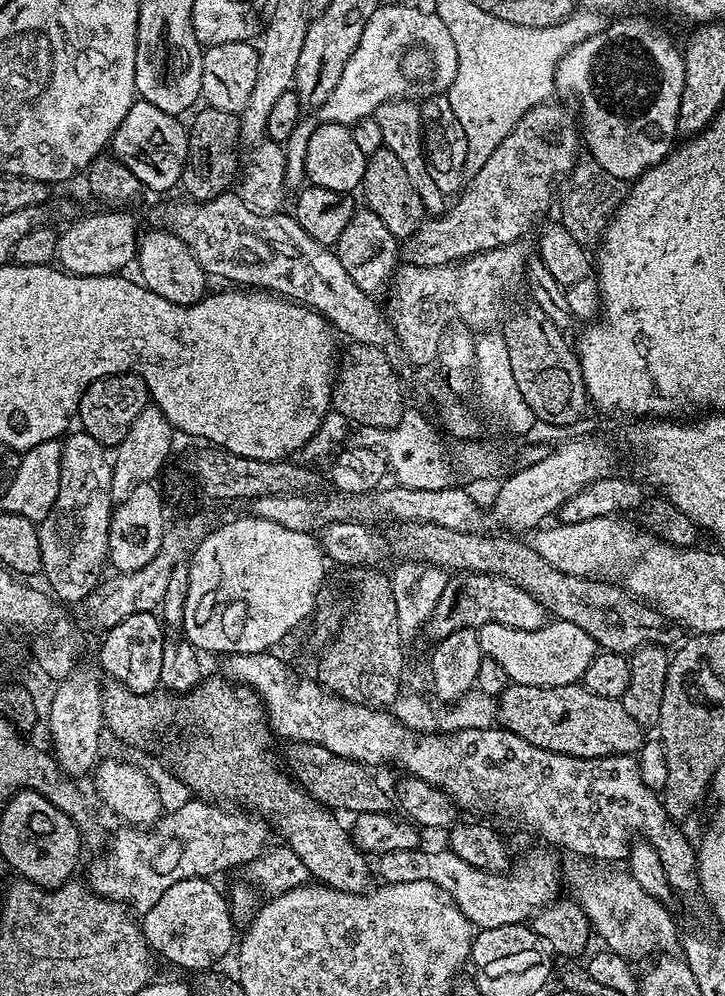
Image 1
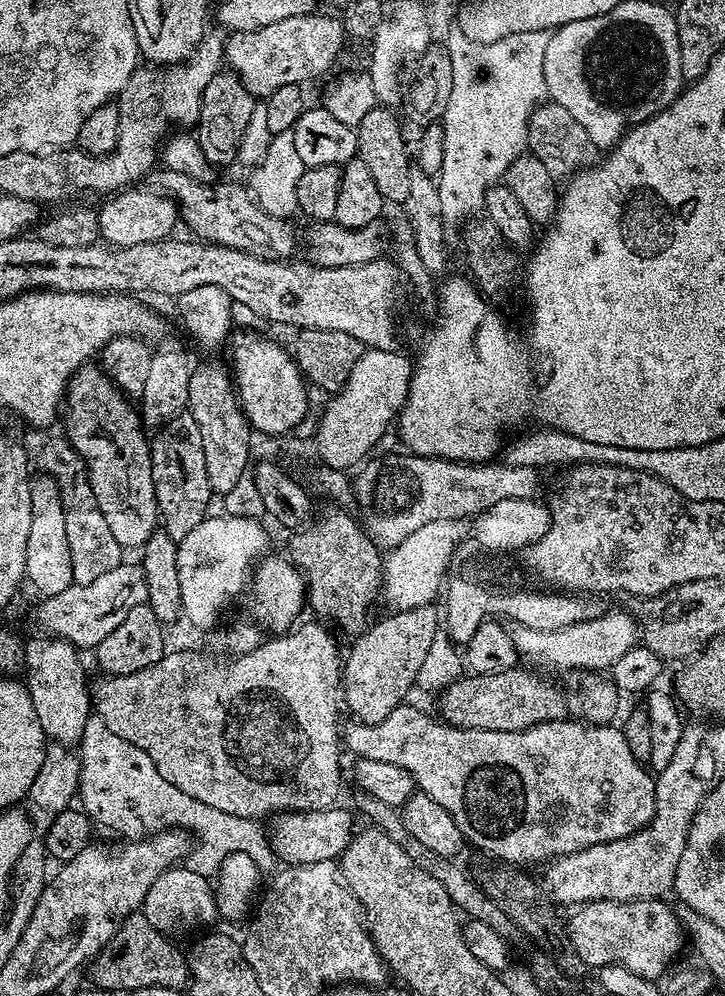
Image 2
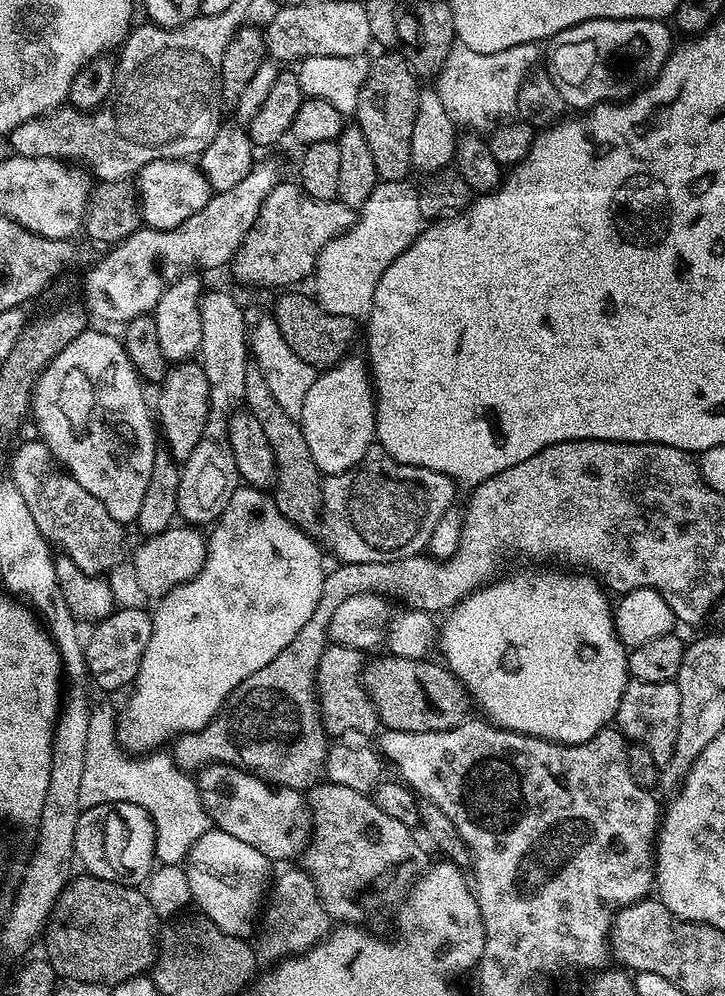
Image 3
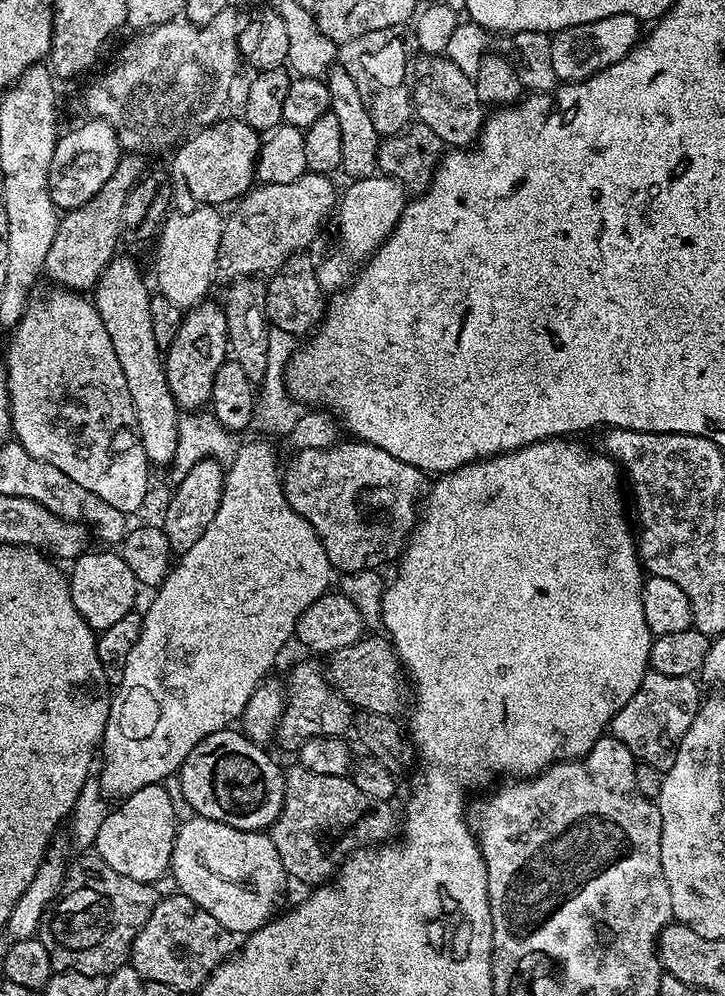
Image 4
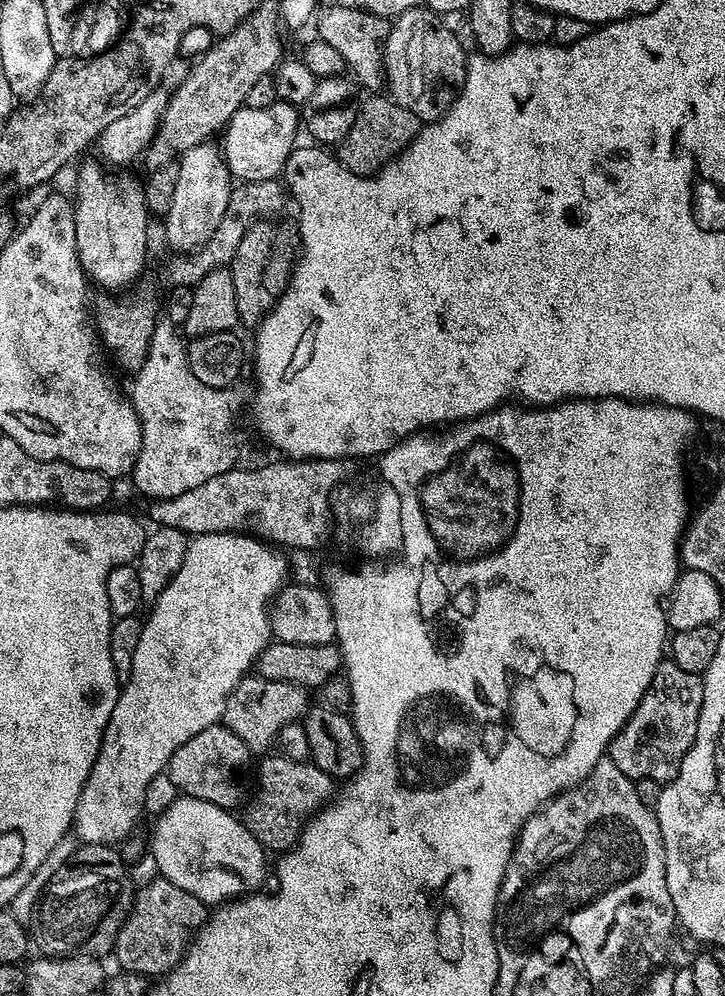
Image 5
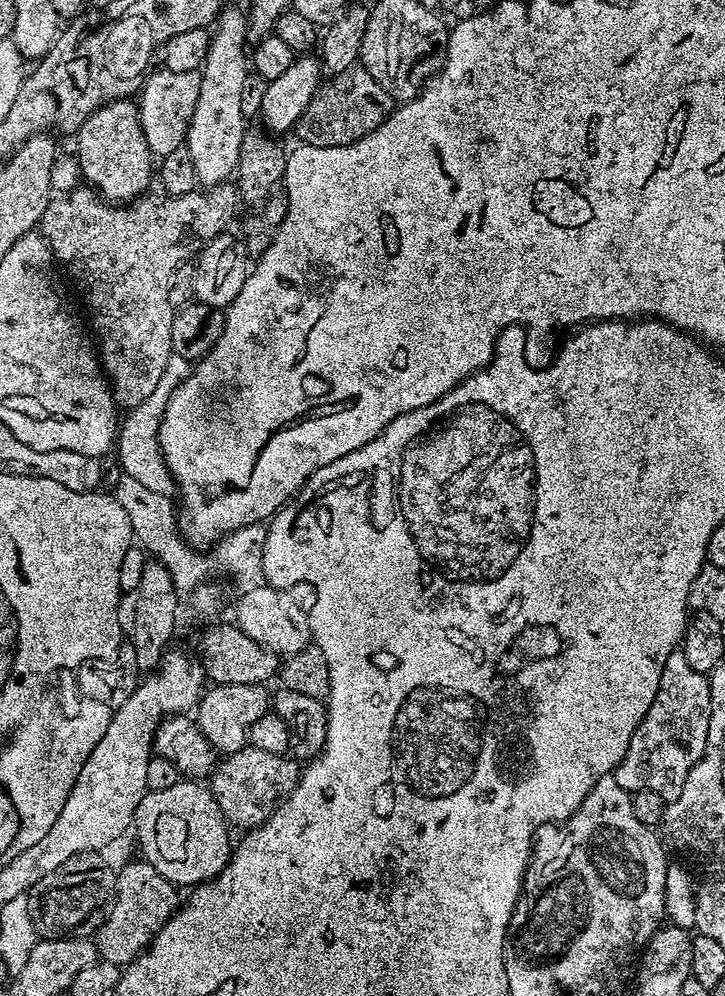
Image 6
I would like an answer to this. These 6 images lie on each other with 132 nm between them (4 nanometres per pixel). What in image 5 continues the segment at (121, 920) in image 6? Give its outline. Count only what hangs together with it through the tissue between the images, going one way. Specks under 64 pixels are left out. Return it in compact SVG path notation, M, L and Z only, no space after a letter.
M158 878L135 893L132 910L118 930L114 957L125 972L142 974L149 978L163 978L188 951L201 926L208 921L209 909L194 894L186 894L182 886Z

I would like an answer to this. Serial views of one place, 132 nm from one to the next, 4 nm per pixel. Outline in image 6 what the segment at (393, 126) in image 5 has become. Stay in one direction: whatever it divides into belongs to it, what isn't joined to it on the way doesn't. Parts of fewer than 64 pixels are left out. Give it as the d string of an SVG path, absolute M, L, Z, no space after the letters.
M363 66L349 68L328 79L321 83L310 106L296 123L294 132L300 135L300 144L309 144L311 148L337 148L352 144L379 127L394 110L391 94L382 90Z

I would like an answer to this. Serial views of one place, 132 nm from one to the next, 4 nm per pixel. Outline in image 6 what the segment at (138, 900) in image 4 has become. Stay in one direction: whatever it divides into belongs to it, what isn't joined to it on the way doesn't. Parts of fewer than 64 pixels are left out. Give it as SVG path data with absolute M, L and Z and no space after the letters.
M83 852L66 858L54 874L46 874L28 891L30 918L34 918L34 930L41 940L57 940L63 936L87 936L95 934L108 916L112 897L116 894L116 872L100 852Z

